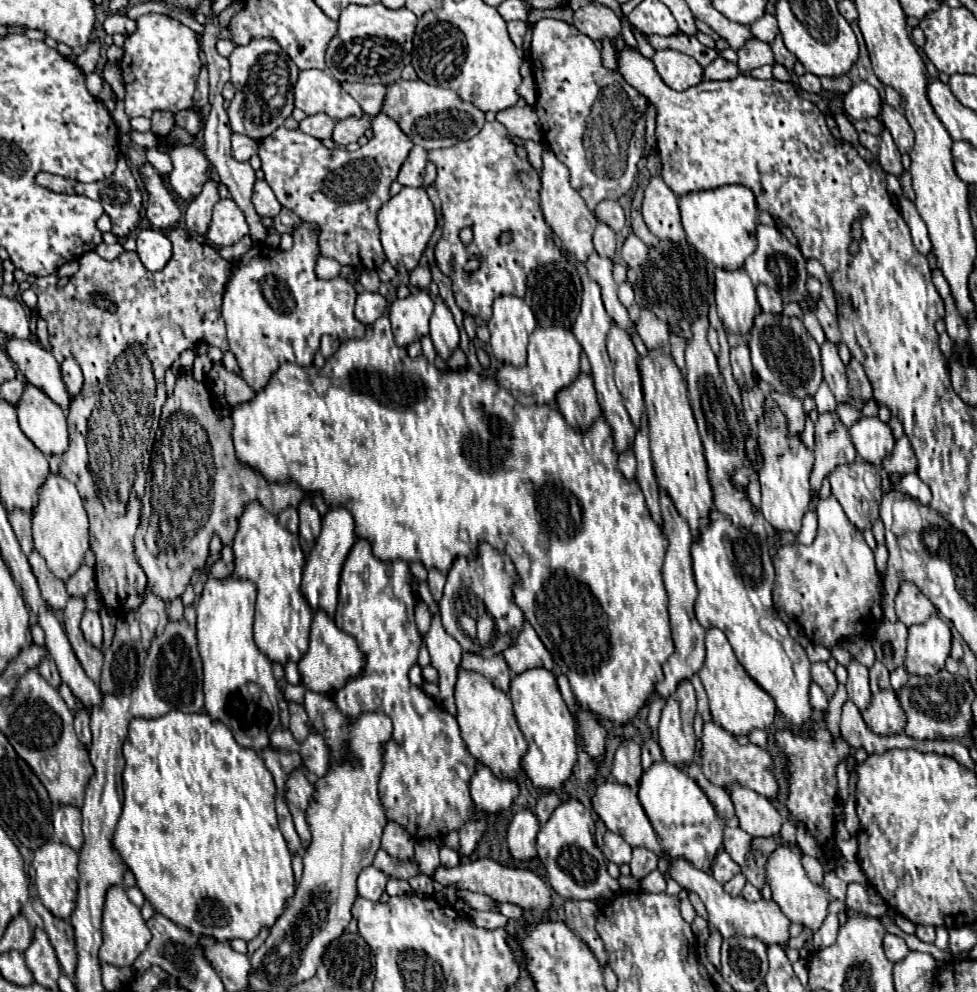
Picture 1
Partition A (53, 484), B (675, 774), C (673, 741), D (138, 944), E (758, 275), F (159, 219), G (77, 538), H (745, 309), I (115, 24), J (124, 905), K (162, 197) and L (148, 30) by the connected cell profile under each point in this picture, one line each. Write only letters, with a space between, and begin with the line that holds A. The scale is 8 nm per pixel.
A G
B
C
D J
E
F K
H
I
L

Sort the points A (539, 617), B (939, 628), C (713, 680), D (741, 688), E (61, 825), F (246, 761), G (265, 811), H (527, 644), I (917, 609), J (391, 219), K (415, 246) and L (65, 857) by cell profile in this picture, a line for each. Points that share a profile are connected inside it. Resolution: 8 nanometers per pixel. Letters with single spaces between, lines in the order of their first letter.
A
B
C D
E
F G
H
I
J K
L

